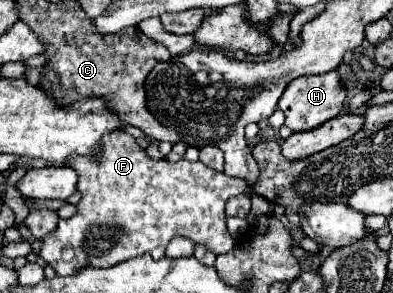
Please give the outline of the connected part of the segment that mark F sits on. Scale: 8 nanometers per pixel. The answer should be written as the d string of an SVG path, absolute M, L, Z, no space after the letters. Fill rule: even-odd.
M122 130L100 138L96 148L100 150L100 156L88 158L74 154L66 162L66 166L78 172L76 190L82 192L82 198L76 204L76 214L58 220L54 236L50 234L44 238L44 260L56 270L56 274L70 276L84 266L108 268L142 254L152 254L152 258L158 260L164 256L166 244L174 236L190 238L214 254L226 254L236 246L236 240L226 228L224 204L228 198L242 194L246 182L216 172L200 160L156 162L130 134ZM128 192L134 192L136 200L132 200L132 194ZM112 196L116 196L114 204ZM106 232L112 236L110 242L102 238L108 236Z

